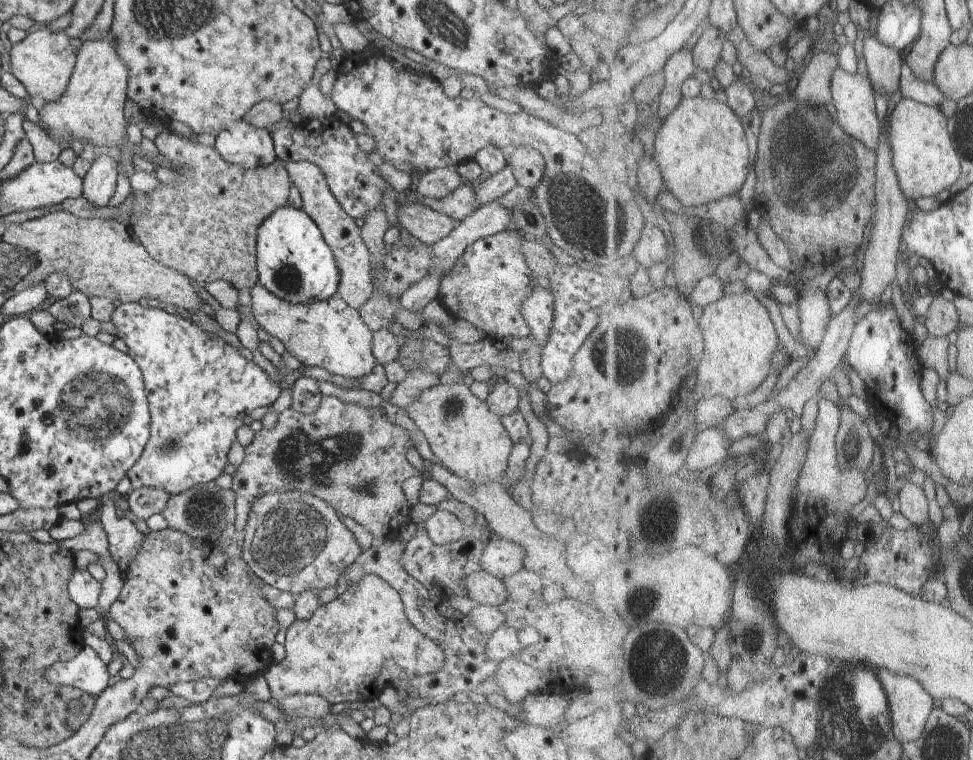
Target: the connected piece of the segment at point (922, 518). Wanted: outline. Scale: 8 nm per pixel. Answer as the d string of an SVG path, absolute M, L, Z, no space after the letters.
M909 483L899 496L901 512L915 525L931 526L930 498L922 485Z

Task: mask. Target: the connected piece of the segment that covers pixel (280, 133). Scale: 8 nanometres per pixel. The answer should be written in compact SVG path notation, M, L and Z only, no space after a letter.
M337 116L326 117L328 132L330 134L330 144L324 140L320 142L318 138L312 138L308 134L310 128L280 128L271 136L277 159L282 162L307 161L315 163L321 172L328 178L330 191L334 194L341 208L354 220L364 218L370 210L382 209L382 198L384 191L388 190L388 182L382 178L378 172L378 167L370 162L362 148L356 142L356 134L351 128Z

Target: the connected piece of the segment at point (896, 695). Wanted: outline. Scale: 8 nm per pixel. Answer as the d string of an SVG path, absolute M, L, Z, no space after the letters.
M884 668L882 680L891 698L897 740L904 744L920 740L936 710L936 698L914 676L896 674Z

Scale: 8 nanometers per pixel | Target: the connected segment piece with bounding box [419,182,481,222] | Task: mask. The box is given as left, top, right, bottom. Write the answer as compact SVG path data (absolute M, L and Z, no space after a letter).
M471 182L460 184L454 192L450 192L448 196L443 198L419 198L424 202L424 206L428 206L431 210L439 211L444 215L453 215L457 222L467 218L474 210L481 205L476 200L476 190L474 190Z

